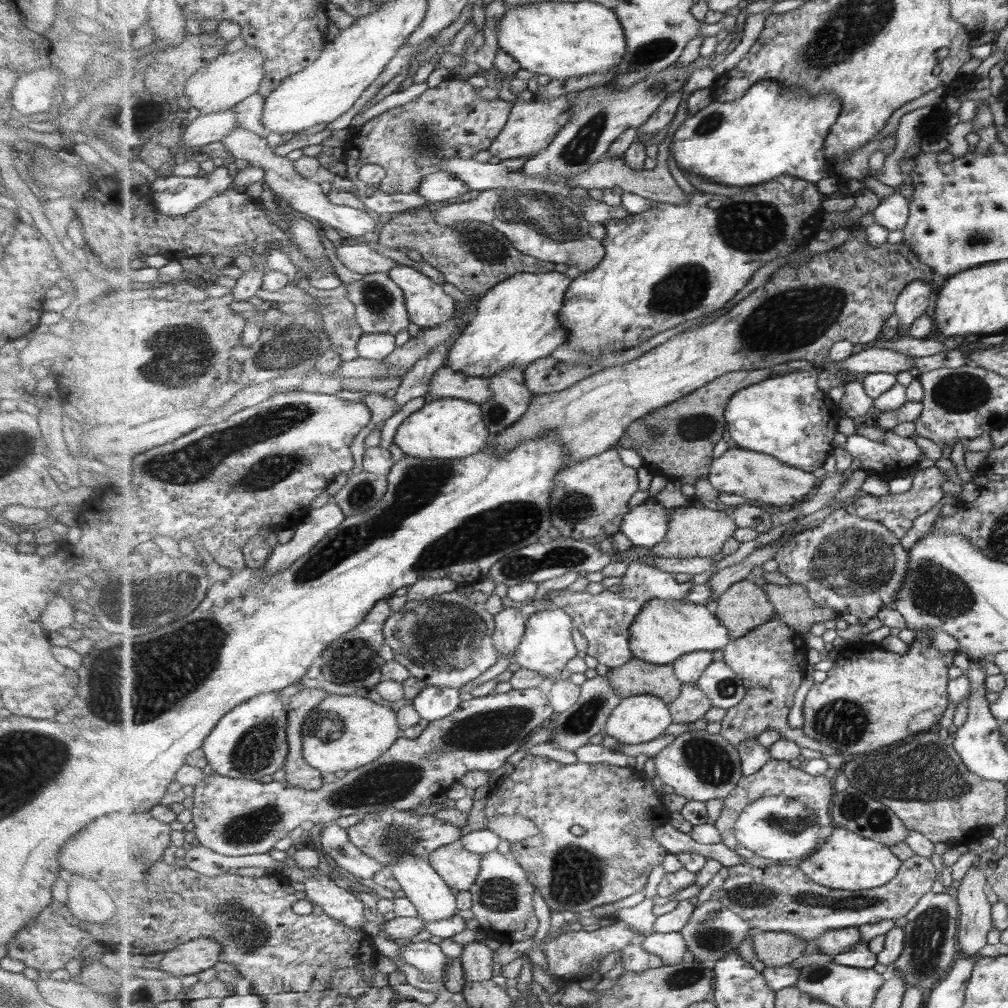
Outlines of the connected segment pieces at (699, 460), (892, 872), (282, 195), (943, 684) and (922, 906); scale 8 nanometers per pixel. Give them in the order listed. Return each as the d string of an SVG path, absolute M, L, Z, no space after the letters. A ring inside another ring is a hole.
M769 368L751 372L728 372L698 391L636 420L627 428L618 447L635 450L653 476L664 474L670 480L678 480L681 485L695 485L696 482L709 478L710 466L714 462L713 448L723 438L725 428L728 428L726 408L733 395L751 384L759 384L771 377ZM660 426L666 430L666 434L659 434Z
M837 827L821 846L820 849L803 862L801 867L811 880L823 886L840 891L869 891L890 883L900 871L903 861L882 841L869 840Z
M237 125L235 132L231 136L227 136L222 142L227 147L227 151L231 153L232 159L246 160L250 165L258 166L266 172L263 182L274 192L276 199L284 200L295 211L319 221L321 226L334 228L353 242L360 242L365 234L370 236L371 232L377 230L377 222L373 216L349 206L337 206L331 203L328 193L325 194L319 184L312 182L303 173L300 173L293 160L289 160L285 156L277 156L274 148L271 148L267 144L267 140L261 138L259 134L249 132L241 125Z
M925 632L916 634L907 647L906 653L897 654L877 643L846 643L826 681L815 683L803 696L805 734L850 757L938 727L951 703L948 672L956 652L939 650Z
M929 892L929 894L926 894L923 896L923 898L917 903L917 906L909 912L906 916L906 920L908 920L907 924L904 926L904 931L906 932L907 936L905 937L905 948L903 949L903 952L900 954L900 957L897 961L895 961L890 969L898 970L903 977L903 980L908 984L909 986L920 986L922 990L933 990L940 982L942 982L943 979L947 978L949 976L950 970L952 969L952 966L954 965L954 962L958 959L959 955L961 954L961 945L960 940L958 939L958 931L960 930L960 916L961 916L961 909L960 904L958 903L958 898L950 896L949 894L945 893L935 893L935 892Z

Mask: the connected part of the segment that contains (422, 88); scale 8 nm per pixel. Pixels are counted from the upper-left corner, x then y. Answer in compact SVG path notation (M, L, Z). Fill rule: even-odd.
M427 83L412 84L406 89L400 89L386 96L375 105L367 108L364 112L355 115L351 120L351 126L362 126L382 113L406 105L419 97L428 89Z

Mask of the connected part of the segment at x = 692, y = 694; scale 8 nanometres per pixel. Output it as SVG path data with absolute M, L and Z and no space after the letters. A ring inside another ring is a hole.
M682 684L682 695L670 705L672 719L677 723L697 722L713 708L713 702L696 684Z

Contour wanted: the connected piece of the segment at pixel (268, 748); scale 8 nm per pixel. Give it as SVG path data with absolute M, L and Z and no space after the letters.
M263 693L226 714L202 746L213 772L231 778L261 780L263 775L281 770L290 751L288 701L278 693Z

